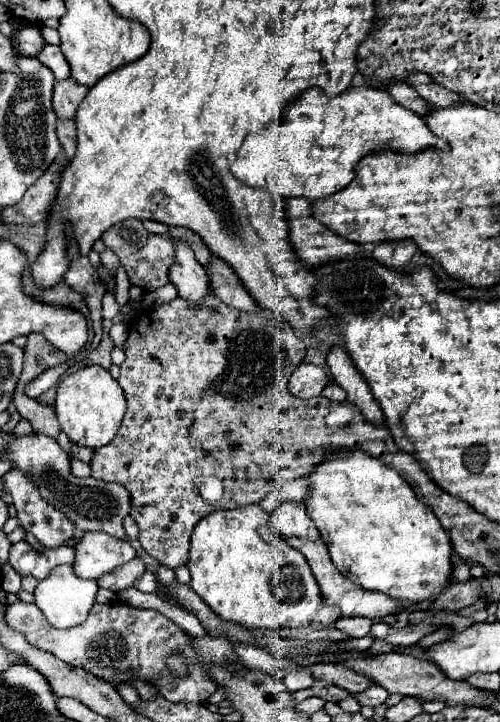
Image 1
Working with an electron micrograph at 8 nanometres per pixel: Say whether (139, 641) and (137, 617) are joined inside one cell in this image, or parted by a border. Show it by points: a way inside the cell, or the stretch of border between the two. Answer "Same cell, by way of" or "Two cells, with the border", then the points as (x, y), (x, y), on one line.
Same cell, by way of (141, 630)

